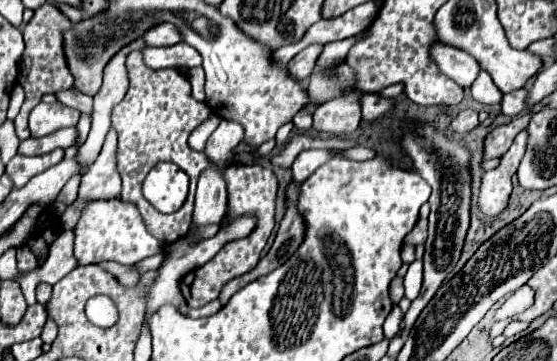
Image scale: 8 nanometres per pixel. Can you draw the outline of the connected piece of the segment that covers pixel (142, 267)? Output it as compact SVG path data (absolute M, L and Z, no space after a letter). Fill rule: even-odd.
M165 245L165 249L163 249L161 255L153 255L153 257L145 257L145 259L141 259L141 261L135 265L137 273L147 273L147 271L151 271L151 269L157 269L157 267L161 265L161 259L163 259L163 255L165 255L167 249L169 249L169 245Z

